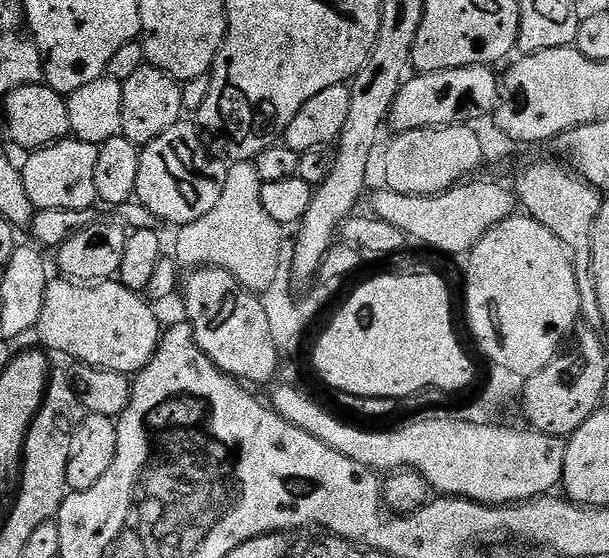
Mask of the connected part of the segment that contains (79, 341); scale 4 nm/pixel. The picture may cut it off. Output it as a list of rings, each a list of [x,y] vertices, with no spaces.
[[[53,278],[47,286],[35,332],[41,335],[50,353],[74,356],[81,360],[77,362],[91,368],[136,374],[145,369],[161,345],[163,324],[157,321],[152,307],[142,293],[124,288],[120,282],[97,282],[90,286],[68,278]]]

